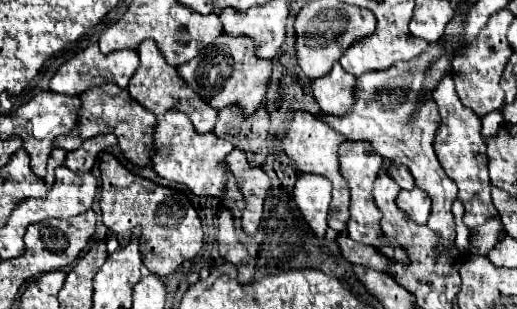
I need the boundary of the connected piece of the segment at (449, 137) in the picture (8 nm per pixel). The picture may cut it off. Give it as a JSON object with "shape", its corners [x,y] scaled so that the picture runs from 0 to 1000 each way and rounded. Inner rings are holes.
{"shape":[[[861,246],[849,265],[845,291],[838,298],[838,324],[845,330],[849,369],[853,369],[853,401],[841,447],[845,518],[853,524],[861,563],[888,602],[888,647],[899,660],[896,718],[903,725],[903,738],[926,731],[930,718],[938,718],[938,706],[946,706],[946,693],[961,693],[946,628],[950,589],[942,563],[938,466],[930,453],[930,388],[915,369],[915,356],[892,343],[872,246]]]}

